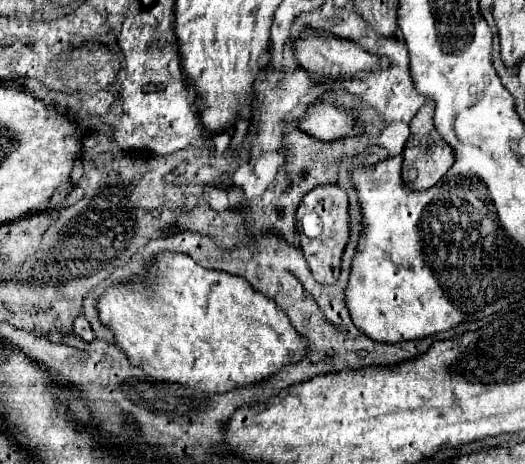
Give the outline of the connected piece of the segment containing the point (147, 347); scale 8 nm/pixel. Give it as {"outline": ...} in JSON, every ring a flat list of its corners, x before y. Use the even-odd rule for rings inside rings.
{"outline":[[158,253,156,257,152,257,148,263,146,263,146,273,140,273,140,275,134,275,130,277,128,281,118,281,118,283,112,283,108,287,108,291,96,301,96,309,98,309,98,317,100,317,100,323,104,327,108,327,114,335,114,343,116,347,120,347,126,355,128,355,128,361,134,365,134,367,140,367,144,369,146,375,150,375,152,379,158,379,158,381,174,381,174,383,182,383,182,385,188,385,188,387,194,387,194,389,202,389,202,391,208,391,208,393,224,393,232,387,238,387,238,385,246,385,246,383,256,383,256,381,264,381,268,379,270,375,278,373,280,367,288,365,288,363,296,363,304,357,304,351,306,351,306,341,294,331,294,327,288,323,288,317,276,307,276,303,268,297,264,297,262,293,254,291,248,281,244,281,242,277,236,277,236,275,230,275,226,271,216,271,216,269,204,269,200,265,196,265,188,255,184,253]]}

